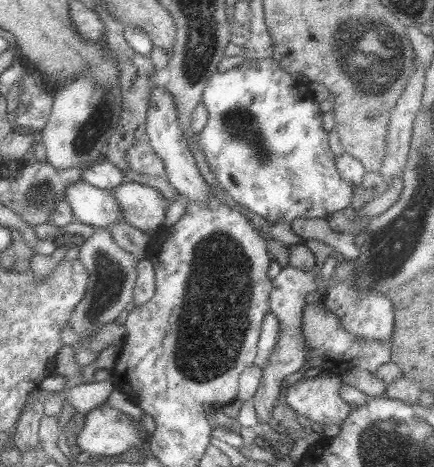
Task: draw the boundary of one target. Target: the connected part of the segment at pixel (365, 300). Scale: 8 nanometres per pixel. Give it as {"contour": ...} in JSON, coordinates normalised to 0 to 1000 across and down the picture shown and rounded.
{"contour":[[[793,557],[793,570],[765,578],[763,595],[774,604],[751,619],[742,651],[753,666],[779,681],[786,698],[813,722],[834,722],[853,730],[896,730],[906,711],[906,657],[889,632],[855,623],[832,623],[818,615],[811,589],[813,561]]]}

